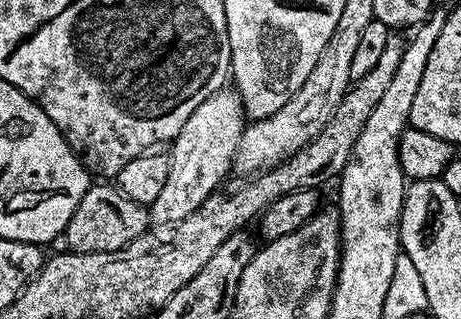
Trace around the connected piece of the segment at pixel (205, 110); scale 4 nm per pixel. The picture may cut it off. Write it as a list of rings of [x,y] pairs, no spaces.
[[[230,86],[221,88],[216,94],[212,94],[212,98],[200,102],[200,106],[196,106],[196,110],[192,110],[192,118],[188,118],[188,122],[184,122],[180,134],[169,145],[168,178],[165,180],[163,188],[160,189],[160,195],[156,198],[156,202],[152,202],[148,206],[149,219],[155,225],[175,224],[188,218],[188,214],[197,210],[213,192],[219,191],[221,184],[218,183],[226,175],[231,175],[236,146],[240,146],[240,138],[246,130],[247,123],[248,117],[242,108],[242,100],[237,91]]]

